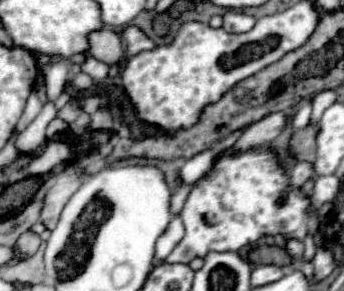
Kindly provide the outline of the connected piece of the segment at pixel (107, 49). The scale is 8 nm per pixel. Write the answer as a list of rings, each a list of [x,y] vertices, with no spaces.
[[[99,30],[99,32],[93,32],[89,34],[89,56],[97,58],[99,62],[105,62],[109,66],[121,62],[123,58],[123,44],[121,44],[121,38],[111,32],[111,30]]]

